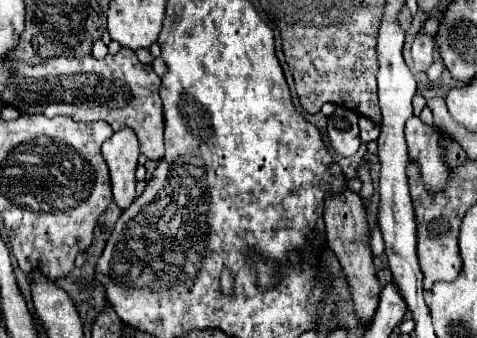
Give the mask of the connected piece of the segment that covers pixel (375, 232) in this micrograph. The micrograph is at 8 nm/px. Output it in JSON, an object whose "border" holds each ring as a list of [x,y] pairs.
{"border":[[[378,227],[372,229],[372,233],[370,233],[370,249],[372,249],[374,257],[382,255],[382,251],[384,251],[384,241],[382,241],[382,233]]]}

